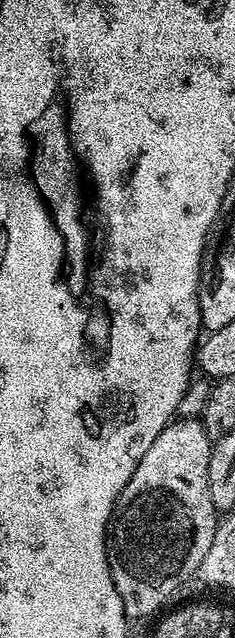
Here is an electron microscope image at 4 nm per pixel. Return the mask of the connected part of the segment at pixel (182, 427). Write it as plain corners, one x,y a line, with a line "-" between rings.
180,418
169,422
167,428
158,436
158,440
154,440
154,444
150,444
150,449
146,451
146,456
142,456
142,460
138,460
138,468
134,468
134,476
130,476
126,488
122,488
122,492
118,496
116,506
112,509
112,517
108,520
108,532
104,535
104,546
108,550
108,567
112,573
114,588
118,588
118,596
122,596
124,614
130,620
148,618
151,614
156,613
156,615
159,615
169,605
167,602
175,596
176,589
183,582
188,582
191,578
194,578
202,564
202,556
206,556
206,552
210,552
210,544
214,540
214,532
218,525
218,512
212,506
210,484
208,483
212,443
213,439
208,437
204,423
200,418

